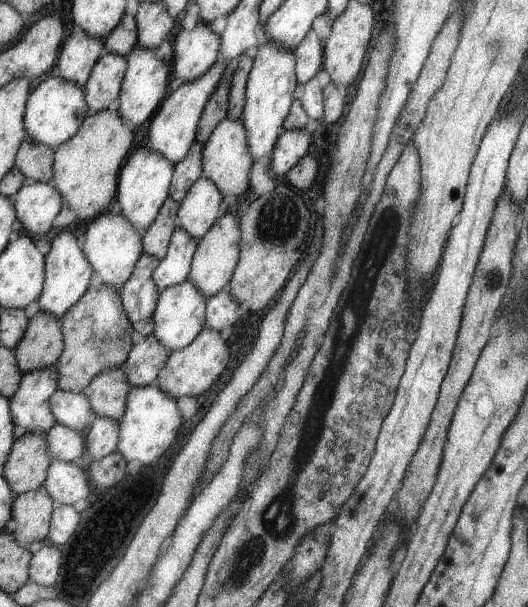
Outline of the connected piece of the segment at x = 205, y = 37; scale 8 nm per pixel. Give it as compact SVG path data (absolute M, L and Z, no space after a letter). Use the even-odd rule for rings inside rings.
M203 21L190 30L178 28L173 38L174 76L185 82L200 78L219 58L221 36Z

